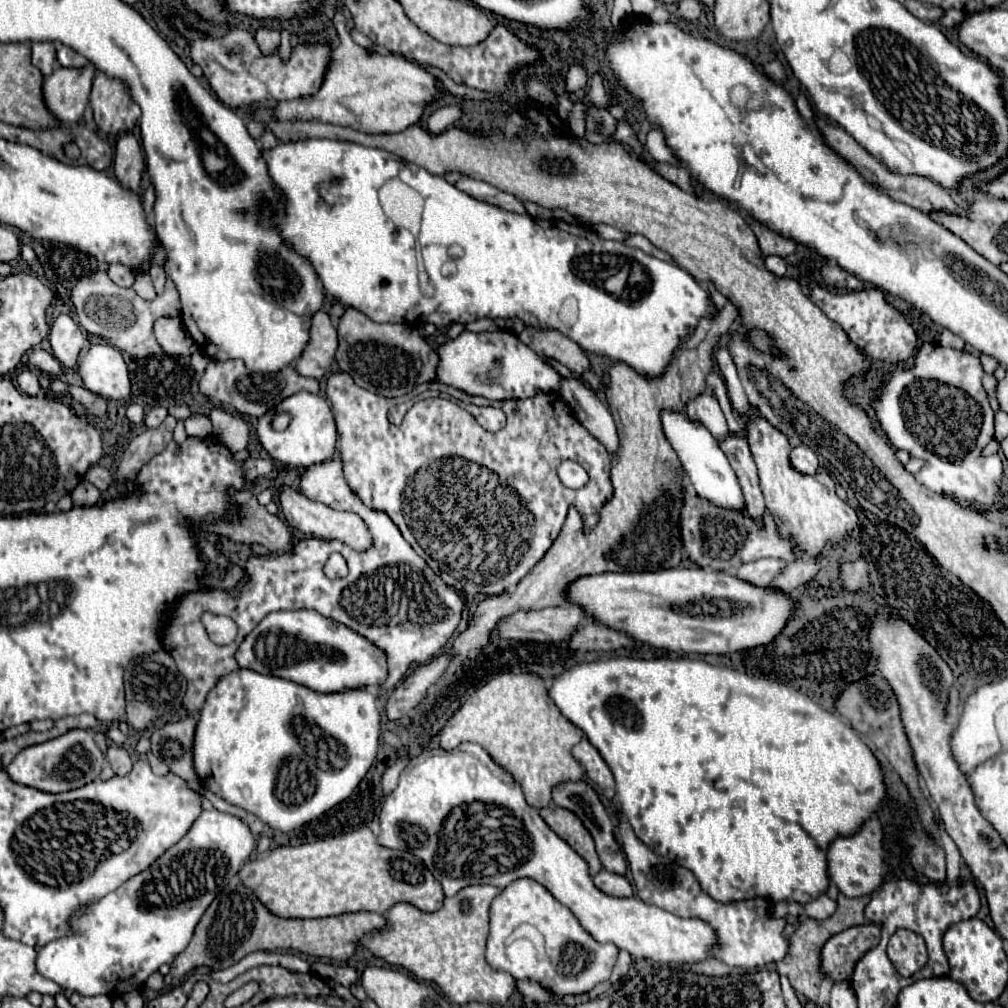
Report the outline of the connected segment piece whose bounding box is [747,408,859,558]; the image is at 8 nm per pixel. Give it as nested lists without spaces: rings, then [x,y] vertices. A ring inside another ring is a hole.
[[[751,408],[751,414],[755,420],[747,424],[747,440],[759,470],[759,484],[765,496],[767,512],[773,516],[781,538],[785,538],[795,552],[801,552],[809,558],[817,558],[825,544],[843,546],[859,524],[857,512],[847,502],[837,498],[835,482],[829,474],[803,476],[795,472],[789,466],[791,444],[787,436],[761,418],[755,408]]]

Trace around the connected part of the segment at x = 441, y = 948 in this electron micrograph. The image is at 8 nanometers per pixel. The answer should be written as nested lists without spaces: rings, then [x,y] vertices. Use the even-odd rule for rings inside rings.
[[[467,886],[459,890],[455,896],[445,898],[443,906],[437,912],[421,912],[411,904],[395,904],[387,912],[387,924],[379,930],[371,930],[365,936],[359,938],[359,946],[369,950],[375,958],[381,958],[383,962],[391,966],[401,966],[409,970],[413,976],[419,980],[435,982],[443,994],[457,1004],[467,1004],[467,1002],[483,1002],[483,1004],[507,1004],[509,996],[515,990],[515,980],[507,972],[497,972],[485,962],[485,942],[489,936],[489,906],[491,900],[499,894],[501,890],[495,886]]]

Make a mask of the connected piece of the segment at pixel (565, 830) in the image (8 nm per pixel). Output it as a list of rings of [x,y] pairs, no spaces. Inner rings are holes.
[[[553,804],[549,808],[539,810],[539,814],[547,822],[547,826],[559,838],[563,838],[589,864],[589,874],[595,876],[601,870],[601,862],[595,854],[595,842],[593,842],[591,834],[587,834],[587,830],[579,822],[579,818],[575,818],[575,814],[571,814],[569,810],[563,810]]]

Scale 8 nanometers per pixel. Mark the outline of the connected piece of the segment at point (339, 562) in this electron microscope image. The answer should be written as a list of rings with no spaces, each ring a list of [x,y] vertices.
[[[331,554],[331,558],[325,564],[325,574],[329,578],[345,578],[347,576],[347,562],[341,554]]]

